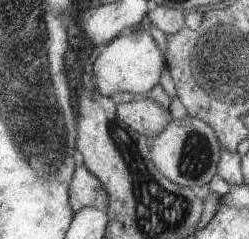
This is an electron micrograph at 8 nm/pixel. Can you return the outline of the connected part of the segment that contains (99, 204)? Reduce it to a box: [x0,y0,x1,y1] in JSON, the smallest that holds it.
[70,164,110,212]

